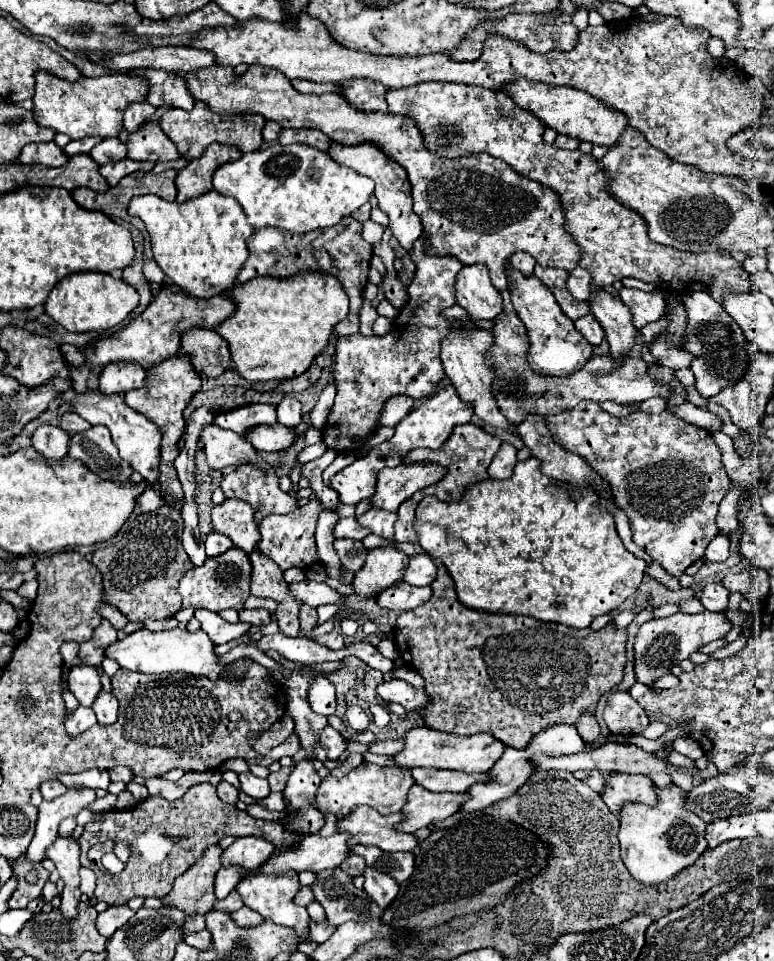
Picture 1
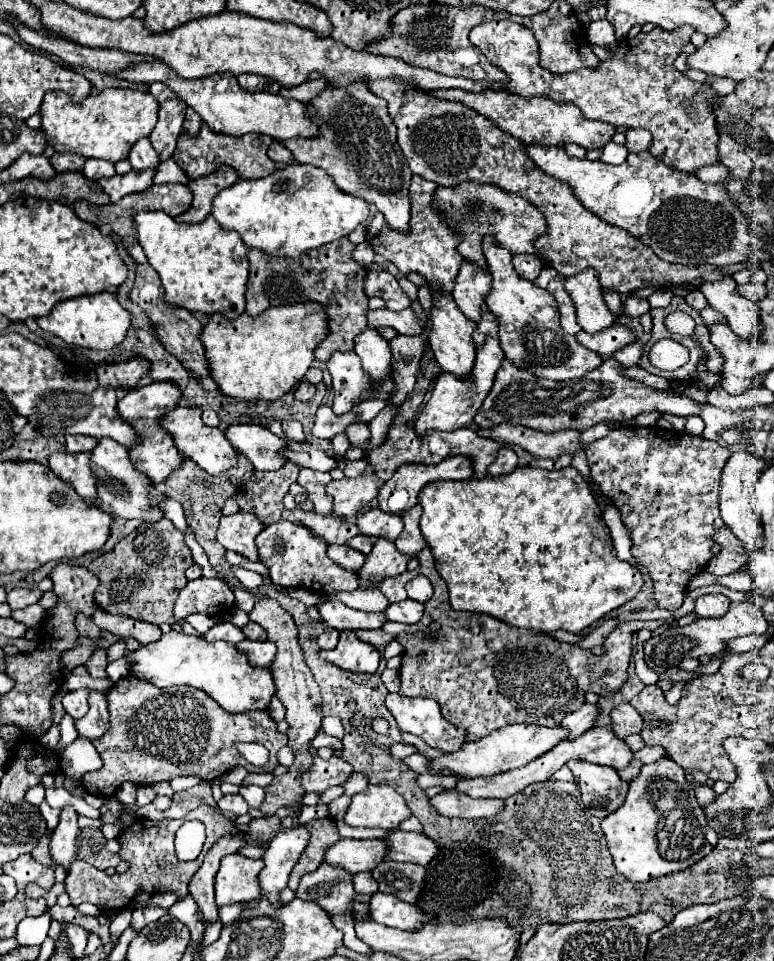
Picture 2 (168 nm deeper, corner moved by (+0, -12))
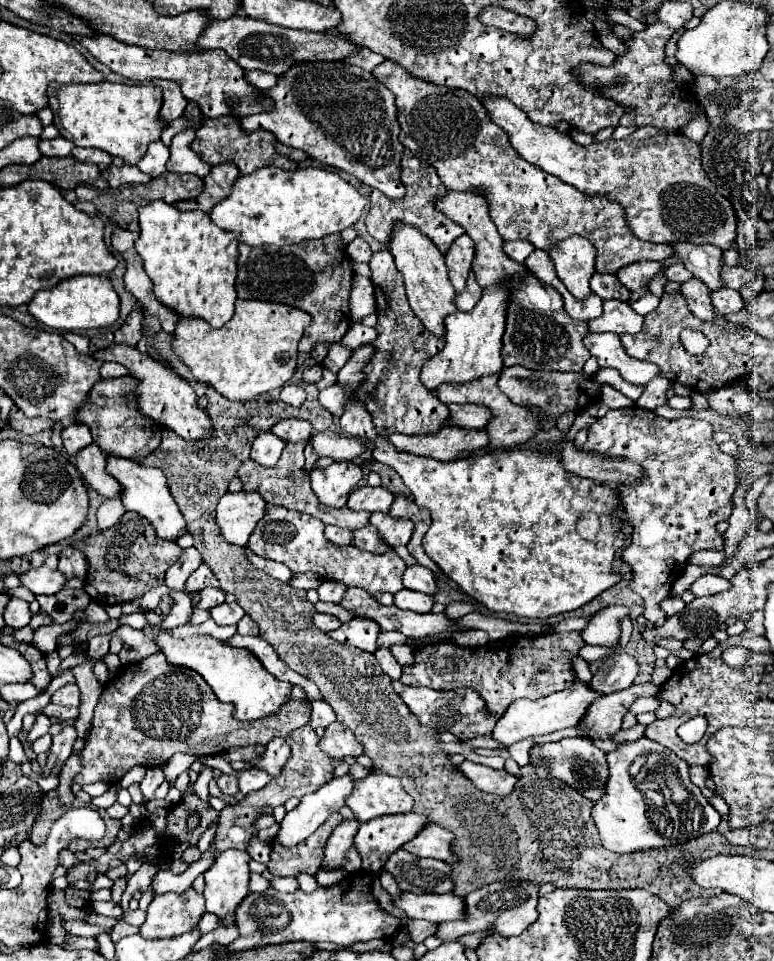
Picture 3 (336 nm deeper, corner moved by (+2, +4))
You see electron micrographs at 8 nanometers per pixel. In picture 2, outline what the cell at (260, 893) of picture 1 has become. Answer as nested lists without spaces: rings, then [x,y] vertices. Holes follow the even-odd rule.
[[[306,828],[284,830],[276,834],[264,854],[264,870],[260,872],[260,890],[272,906],[284,906],[280,892],[288,886],[288,876],[294,864],[298,862],[302,850],[306,848],[310,834]]]

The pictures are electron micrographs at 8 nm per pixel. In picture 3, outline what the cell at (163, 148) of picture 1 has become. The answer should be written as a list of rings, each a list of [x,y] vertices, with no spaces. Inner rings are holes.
[[[156,80],[156,84],[162,88],[164,92],[164,102],[162,102],[162,120],[164,122],[172,122],[176,120],[178,116],[184,114],[184,108],[186,108],[186,98],[182,96],[178,84],[174,84],[172,80]]]

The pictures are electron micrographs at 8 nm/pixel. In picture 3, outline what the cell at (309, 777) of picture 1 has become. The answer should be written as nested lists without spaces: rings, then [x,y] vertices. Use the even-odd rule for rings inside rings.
[[[334,722],[326,728],[326,734],[320,740],[320,748],[332,758],[360,756],[364,752],[364,748],[358,744],[354,734],[340,722]]]

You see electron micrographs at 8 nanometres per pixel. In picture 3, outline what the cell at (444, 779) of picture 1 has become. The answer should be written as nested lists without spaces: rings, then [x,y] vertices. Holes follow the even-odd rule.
[[[644,682],[644,684],[632,684],[622,692],[612,692],[610,696],[602,696],[588,708],[580,726],[588,730],[590,738],[608,740],[612,734],[620,730],[628,706],[642,696],[656,696],[658,690],[660,688],[654,686],[652,682]]]

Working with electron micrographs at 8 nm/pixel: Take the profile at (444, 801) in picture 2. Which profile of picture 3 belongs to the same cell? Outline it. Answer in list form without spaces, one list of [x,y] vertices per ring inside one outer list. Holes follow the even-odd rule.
[[[462,762],[458,766],[458,770],[462,774],[466,774],[476,788],[484,790],[484,792],[492,792],[492,794],[498,794],[498,796],[506,796],[512,792],[514,784],[518,782],[516,776],[512,776],[510,772],[506,770],[494,770],[494,768],[488,768],[488,766],[482,766],[482,764],[474,764],[474,762]]]

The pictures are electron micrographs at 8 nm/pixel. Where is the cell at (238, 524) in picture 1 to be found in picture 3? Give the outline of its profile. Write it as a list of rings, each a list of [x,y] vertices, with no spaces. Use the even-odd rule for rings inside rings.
[[[226,492],[216,506],[216,522],[222,536],[236,546],[244,546],[248,542],[248,536],[264,514],[266,502],[258,492]]]

